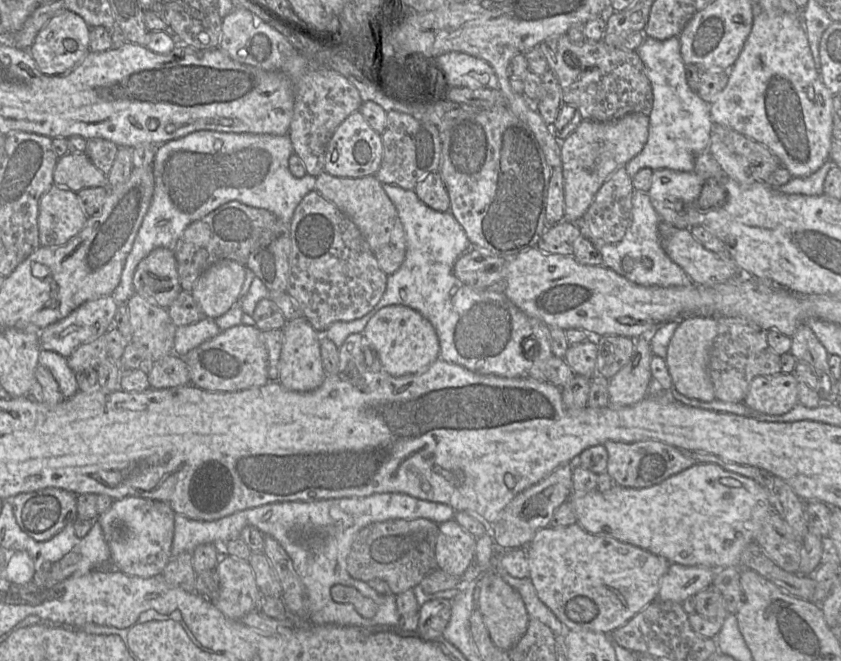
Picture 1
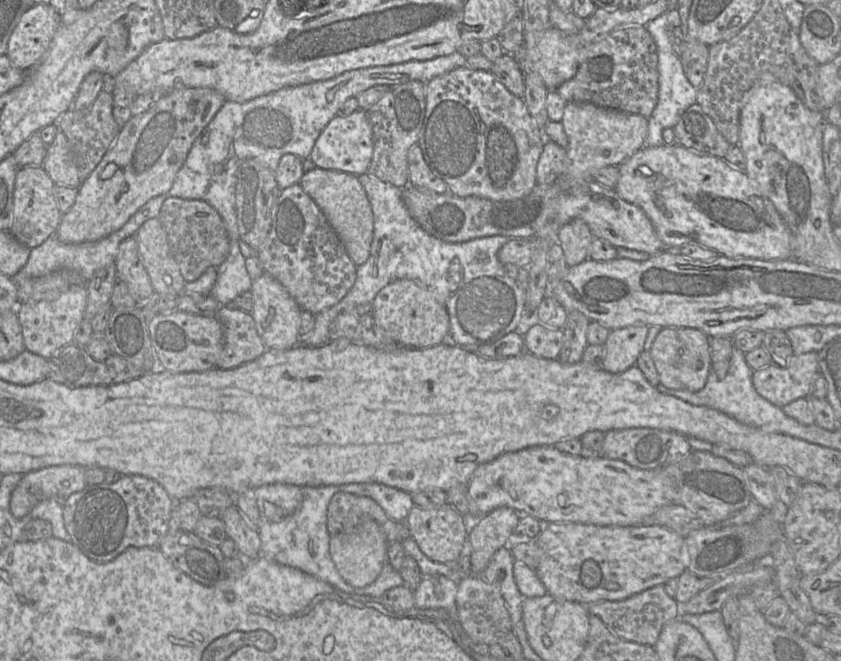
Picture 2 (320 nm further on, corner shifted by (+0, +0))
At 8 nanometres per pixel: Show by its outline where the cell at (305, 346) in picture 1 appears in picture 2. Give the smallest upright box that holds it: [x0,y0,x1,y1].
[250,273,302,351]

